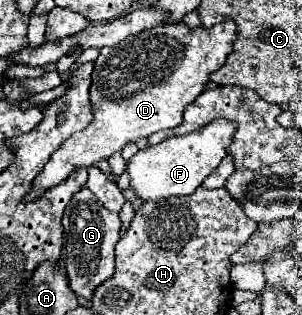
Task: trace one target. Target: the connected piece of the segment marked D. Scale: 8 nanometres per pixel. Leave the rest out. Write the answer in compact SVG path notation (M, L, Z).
M231 19L211 29L189 29L183 23L175 23L141 31L113 47L101 49L89 89L93 121L83 131L73 133L51 155L21 203L39 199L47 189L69 179L79 167L89 169L97 161L105 161L113 153L123 151L129 143L137 143L157 131L179 127L185 107L205 91L209 73L225 63L235 37L237 27Z

